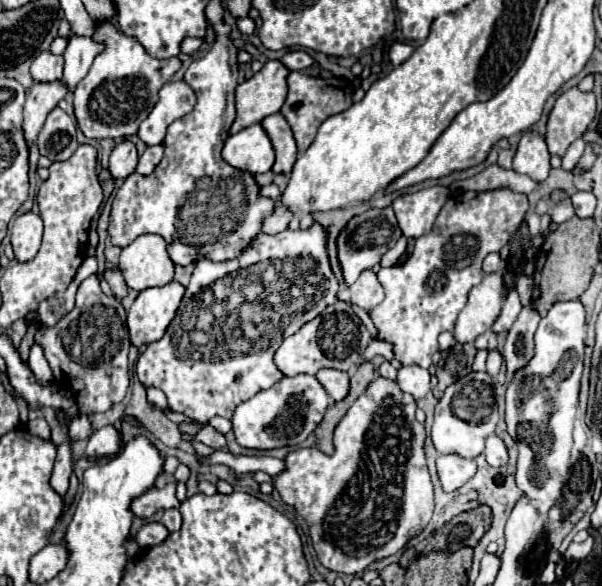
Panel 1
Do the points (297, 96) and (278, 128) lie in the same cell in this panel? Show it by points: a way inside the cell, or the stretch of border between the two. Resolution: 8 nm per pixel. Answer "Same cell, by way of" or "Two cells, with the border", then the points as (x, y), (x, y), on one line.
Two cells, with the border (280, 112), (284, 116), (284, 119), (286, 119), (286, 121), (288, 122), (288, 125), (292, 128), (299, 156)

